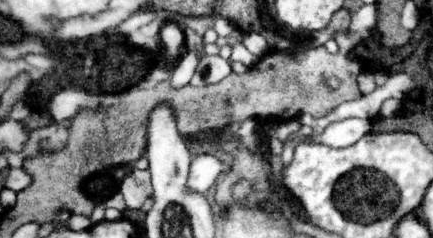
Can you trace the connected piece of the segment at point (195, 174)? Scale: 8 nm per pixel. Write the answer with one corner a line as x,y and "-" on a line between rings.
198,155
192,159
192,167
190,167
190,177
188,177
188,187
194,191
208,191
218,175
222,173
222,161
214,155

